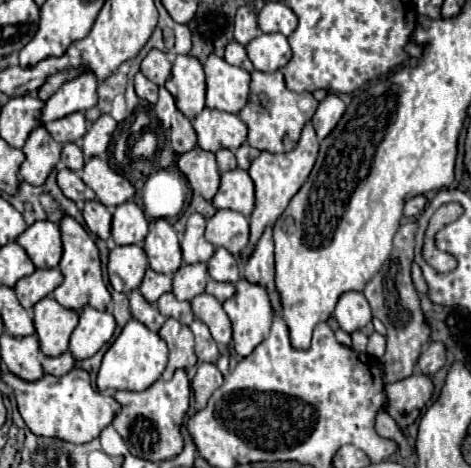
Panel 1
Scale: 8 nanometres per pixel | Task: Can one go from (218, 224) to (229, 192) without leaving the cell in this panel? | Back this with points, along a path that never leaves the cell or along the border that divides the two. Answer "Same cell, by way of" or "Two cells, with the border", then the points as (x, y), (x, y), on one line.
Two cells, with the border (218, 210), (233, 209), (233, 211), (238, 211), (239, 213), (242, 213), (243, 215), (245, 215), (245, 217), (248, 218)

